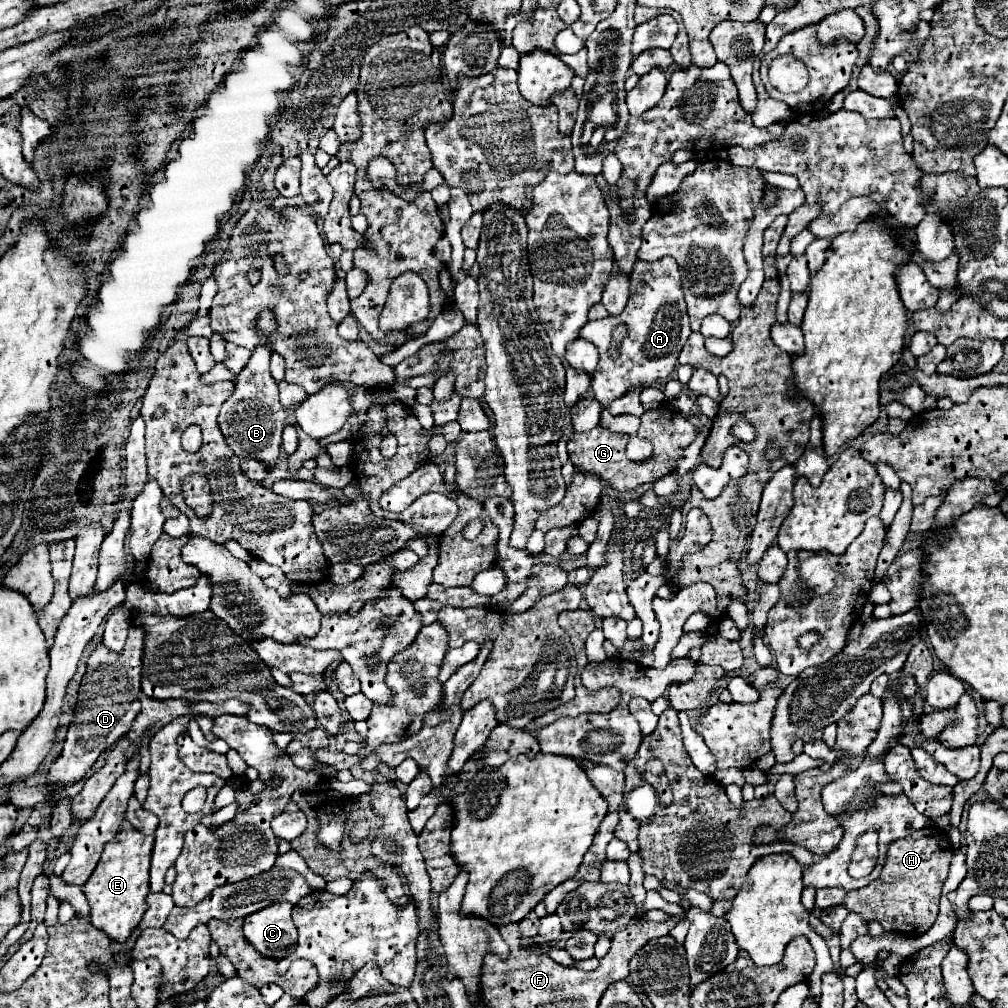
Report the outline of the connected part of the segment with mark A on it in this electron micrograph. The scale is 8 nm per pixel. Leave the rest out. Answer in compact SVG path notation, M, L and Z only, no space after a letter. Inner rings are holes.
M663 257L653 263L635 261L633 273L629 277L629 285L631 285L629 301L621 315L607 317L601 321L589 321L581 329L581 337L589 339L599 352L599 364L593 373L591 389L595 399L603 407L609 407L613 399L623 397L625 393L637 387L647 387L659 379L669 377L669 373L677 367L677 357L681 347L691 335L683 287L681 287L681 273L673 257ZM619 323L627 325L627 337L623 339L619 357L613 359L609 355L611 331Z

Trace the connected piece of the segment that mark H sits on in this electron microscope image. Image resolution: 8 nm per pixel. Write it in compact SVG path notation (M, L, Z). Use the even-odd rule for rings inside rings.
M925 827L921 831L915 831L915 833L907 835L907 837L901 837L901 839L897 839L889 845L881 875L875 881L871 881L867 887L863 887L861 891L849 891L841 905L845 905L849 913L859 913L865 923L879 921L885 931L897 931L897 933L903 933L903 935L909 935L909 937L925 933L925 931L929 931L929 927L937 919L941 887L947 879L951 857L953 857L953 849L949 845L947 833L937 829L937 827Z

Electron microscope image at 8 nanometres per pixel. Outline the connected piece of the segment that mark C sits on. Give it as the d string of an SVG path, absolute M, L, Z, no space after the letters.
M273 903L273 907L245 917L243 935L259 955L279 961L293 953L297 947L297 929L291 921L291 909L291 903Z

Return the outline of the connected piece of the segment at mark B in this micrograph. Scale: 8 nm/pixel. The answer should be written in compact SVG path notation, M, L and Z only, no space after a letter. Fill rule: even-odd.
M257 347L241 375L235 381L233 395L223 403L219 413L219 429L231 449L237 457L251 457L261 461L265 467L273 467L279 459L281 451L281 433L285 427L285 407L279 403L279 389L275 379L269 373L269 359L271 351L269 347Z

